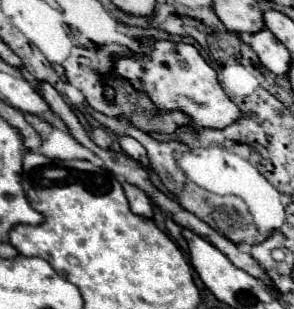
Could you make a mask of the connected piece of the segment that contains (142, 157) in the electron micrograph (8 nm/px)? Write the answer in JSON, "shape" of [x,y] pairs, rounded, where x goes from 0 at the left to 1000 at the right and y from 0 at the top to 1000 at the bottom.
{"shape":[[[401,437],[401,456],[408,456],[408,476],[415,476],[422,495],[435,495],[435,502],[442,502],[456,521],[469,521],[476,534],[510,540],[503,508],[497,508],[497,482],[490,482],[463,450],[449,450],[449,443],[435,443],[435,437]]]}

